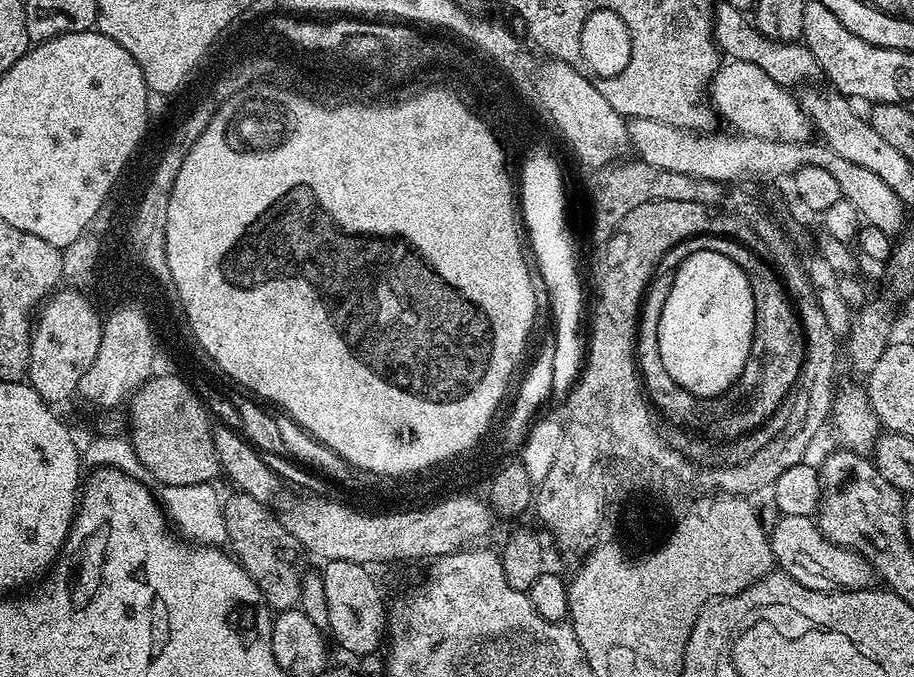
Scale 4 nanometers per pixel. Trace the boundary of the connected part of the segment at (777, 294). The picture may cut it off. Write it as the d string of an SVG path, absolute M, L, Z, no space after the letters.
M745 249L744 256L737 259L731 255L734 262L746 274L750 282L751 297L754 300L755 334L753 336L753 351L760 353L760 382L746 404L746 411L734 415L728 422L729 428L735 434L751 431L760 427L768 420L770 414L779 411L800 378L801 366L804 364L805 342L801 329L800 318L788 296L783 280L775 267L762 260L757 251Z

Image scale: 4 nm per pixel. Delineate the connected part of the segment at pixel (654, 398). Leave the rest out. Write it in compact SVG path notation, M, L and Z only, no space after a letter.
M679 247L670 249L656 266L652 273L647 289L642 297L640 319L636 326L636 371L640 373L641 385L653 409L668 415L672 408L680 408L684 400L680 400L680 386L667 373L665 363L662 362L662 353L658 351L658 322L662 318L662 306L670 294L672 279L680 263L684 261L685 253Z

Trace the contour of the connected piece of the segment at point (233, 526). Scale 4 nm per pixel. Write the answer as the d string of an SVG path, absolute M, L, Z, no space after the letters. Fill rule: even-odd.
M239 490L231 493L233 496L223 501L224 521L226 522L226 541L231 555L240 561L254 578L258 586L263 603L269 609L276 612L284 612L288 608L295 608L300 603L300 556L302 549L300 544L286 530L286 526L280 521L279 515L272 516L272 508L269 505L250 498L250 494ZM232 547L232 548L231 548ZM269 604L269 605L268 605Z

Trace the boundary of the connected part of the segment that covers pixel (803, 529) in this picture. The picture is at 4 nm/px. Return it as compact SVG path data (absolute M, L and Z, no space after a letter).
M780 516L777 524L770 528L772 541L772 558L775 567L779 571L790 574L794 582L806 586L810 590L822 590L823 592L857 592L863 588L871 588L874 584L872 564L866 558L862 558L857 552L849 548L843 548L841 544L835 544L826 539L816 527L813 517L810 516Z

